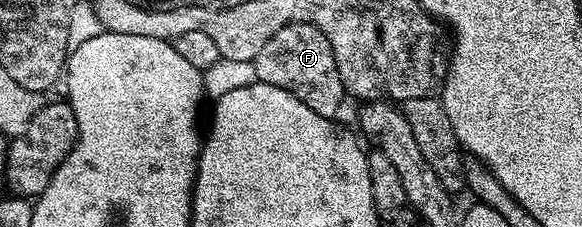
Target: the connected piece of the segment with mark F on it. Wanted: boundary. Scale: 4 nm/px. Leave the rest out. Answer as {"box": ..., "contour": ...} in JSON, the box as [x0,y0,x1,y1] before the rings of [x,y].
{"box":[253,22,347,119],"contour":[[[293,22],[280,28],[280,32],[260,48],[253,64],[259,82],[290,90],[325,118],[333,119],[342,106],[342,98],[347,97],[332,44],[328,42],[328,36],[311,22]]]}

